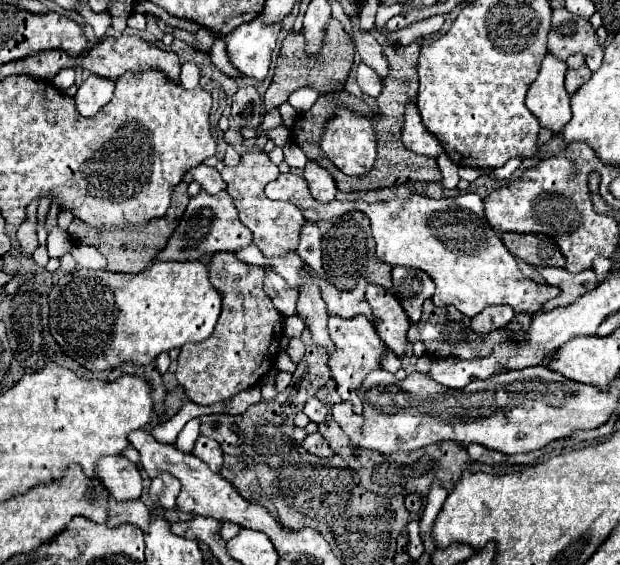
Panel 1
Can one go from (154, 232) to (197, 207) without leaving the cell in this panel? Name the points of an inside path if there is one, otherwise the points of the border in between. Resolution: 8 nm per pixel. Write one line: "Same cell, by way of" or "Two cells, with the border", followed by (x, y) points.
Two cells, with the border (156, 261), (158, 254), (166, 247), (170, 236), (172, 236), (180, 220), (182, 220), (182, 216), (191, 198)

